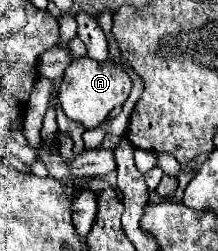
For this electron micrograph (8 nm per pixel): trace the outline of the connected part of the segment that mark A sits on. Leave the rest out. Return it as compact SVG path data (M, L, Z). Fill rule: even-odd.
M83 56L67 66L63 82L59 86L59 100L71 120L81 122L85 128L97 128L115 106L123 106L127 102L131 88L133 82L121 66L117 66L115 62L97 62L89 56Z

